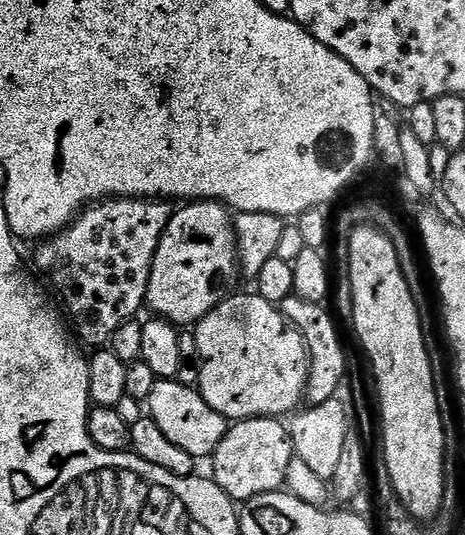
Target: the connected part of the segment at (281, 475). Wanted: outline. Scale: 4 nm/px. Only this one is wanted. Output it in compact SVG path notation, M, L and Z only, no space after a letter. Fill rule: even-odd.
M280 418L243 419L230 426L219 449L211 456L211 478L229 494L230 499L248 501L263 493L282 490L286 486L288 465L294 457L293 443Z

